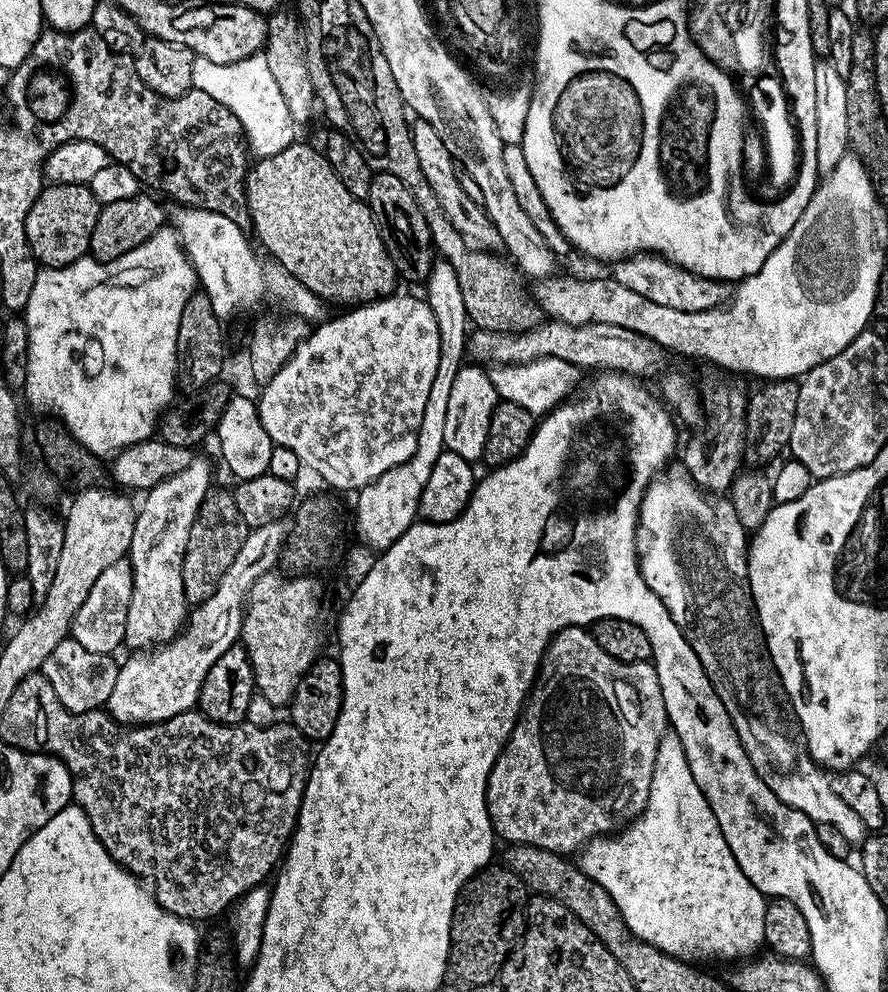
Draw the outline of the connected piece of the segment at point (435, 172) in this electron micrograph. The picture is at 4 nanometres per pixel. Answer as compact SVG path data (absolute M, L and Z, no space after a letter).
M416 118L411 121L411 135L414 142L415 153L418 154L419 165L426 174L426 179L430 182L431 189L438 196L438 201L442 204L442 209L464 240L469 245L480 250L496 250L501 247L500 234L494 222L486 214L483 204L474 202L466 191L459 185L458 177L454 174L454 164L452 155L446 150L446 142L438 138L438 130L430 126L430 122Z

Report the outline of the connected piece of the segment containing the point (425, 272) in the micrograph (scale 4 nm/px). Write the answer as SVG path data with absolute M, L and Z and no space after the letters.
M377 171L370 182L370 194L367 198L367 206L372 211L374 222L382 234L382 242L390 254L390 258L396 267L396 275L401 281L409 280L412 284L423 285L428 279L434 263L434 247L431 238L430 226L426 224L426 218L422 210L418 208L418 202L414 200L411 190L394 174L386 171Z

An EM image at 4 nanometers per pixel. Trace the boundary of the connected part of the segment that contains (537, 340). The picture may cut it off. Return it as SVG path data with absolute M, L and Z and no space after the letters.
M553 319L543 323L539 328L530 329L524 333L491 333L490 330L476 328L469 335L467 355L476 360L481 360L487 366L499 366L501 364L525 364L542 358L561 359L562 362L570 362L574 367L587 370L587 368L600 368L596 370L611 370L623 372L637 378L649 378L660 368L660 363L666 357L665 349L646 336L637 332L626 330L622 326L610 326L609 324L564 324L561 320Z

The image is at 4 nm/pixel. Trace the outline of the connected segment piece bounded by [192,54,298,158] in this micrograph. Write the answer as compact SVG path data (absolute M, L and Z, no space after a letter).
M262 54L242 58L242 62L219 64L210 62L210 58L196 57L194 62L193 88L202 90L202 94L210 94L214 102L222 102L238 118L244 128L246 143L251 155L263 158L270 154L278 154L278 150L286 150L296 139L298 126L290 118L290 110L286 108L286 98L282 98L282 90L278 90L278 82L270 75L270 66L266 66L266 58Z

